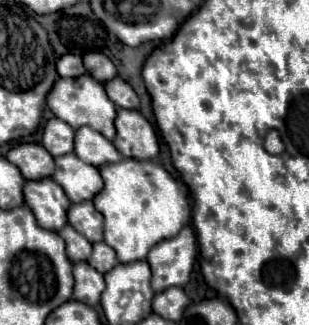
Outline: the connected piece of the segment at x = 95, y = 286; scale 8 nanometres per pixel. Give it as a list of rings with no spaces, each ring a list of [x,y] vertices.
[[[81,261],[73,265],[73,277],[75,277],[75,289],[73,299],[83,301],[85,305],[97,305],[101,299],[101,293],[105,289],[103,275],[95,269],[91,269],[89,263]]]

